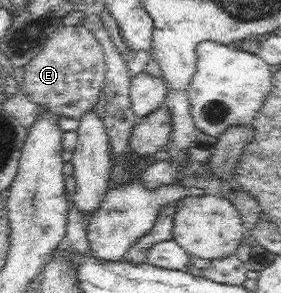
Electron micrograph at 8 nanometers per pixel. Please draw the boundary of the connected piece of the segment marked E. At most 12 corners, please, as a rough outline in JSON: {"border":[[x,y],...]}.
{"border":[[62,26],[24,66],[28,100],[80,119],[105,85],[105,53]]}

